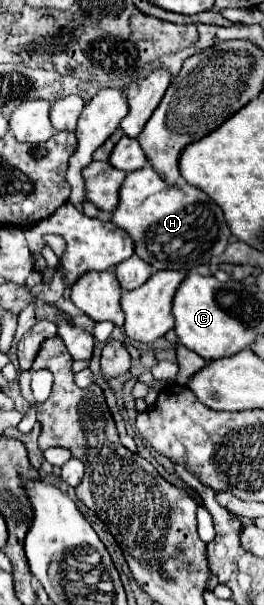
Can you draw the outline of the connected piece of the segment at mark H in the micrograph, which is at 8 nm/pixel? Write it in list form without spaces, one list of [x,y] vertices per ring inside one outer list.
[[[149,165],[127,173],[119,189],[119,203],[111,213],[111,223],[131,235],[135,255],[155,269],[189,271],[197,265],[209,263],[211,257],[221,255],[231,239],[223,211],[215,201],[189,183],[167,185]]]

